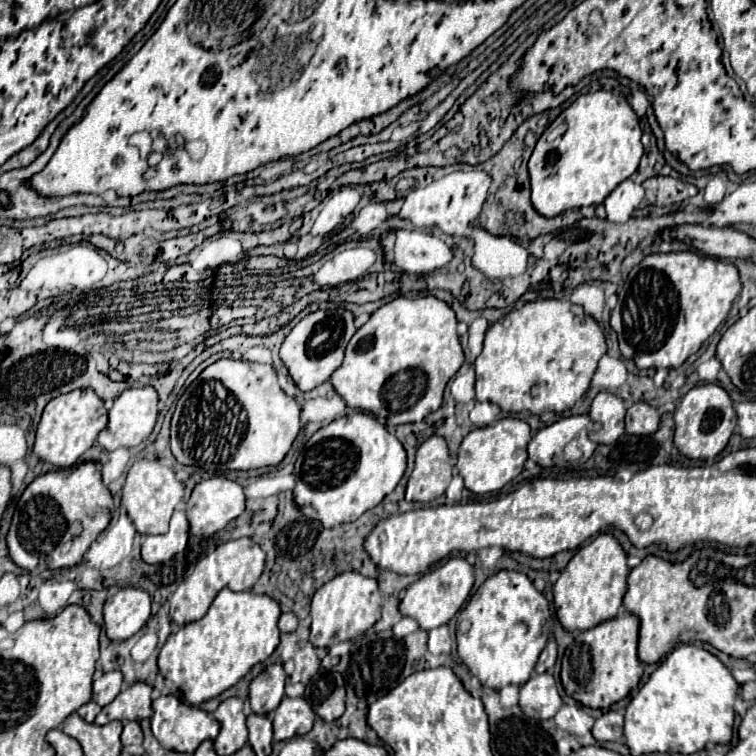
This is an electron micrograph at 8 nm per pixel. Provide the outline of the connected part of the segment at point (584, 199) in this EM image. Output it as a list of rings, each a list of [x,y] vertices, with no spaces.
[[[597,91],[577,97],[539,137],[533,155],[527,163],[531,179],[531,205],[543,217],[555,217],[573,207],[599,205],[605,197],[625,179],[629,179],[644,155],[641,145],[641,127],[635,111],[625,97],[613,95],[609,91]]]

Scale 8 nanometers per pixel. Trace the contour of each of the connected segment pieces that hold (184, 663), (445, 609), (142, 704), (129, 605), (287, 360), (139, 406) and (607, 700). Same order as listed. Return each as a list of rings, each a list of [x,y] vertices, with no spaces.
[[[221,589],[203,619],[193,621],[181,627],[177,633],[169,635],[169,639],[165,641],[159,653],[159,671],[167,681],[171,681],[181,691],[187,703],[201,705],[203,701],[209,701],[221,695],[223,691],[227,691],[229,687],[233,687],[239,679],[243,679],[253,669],[253,665],[263,663],[267,657],[271,657],[271,653],[279,645],[279,635],[281,635],[277,627],[279,615],[281,609],[277,601],[267,595],[257,595],[253,591],[235,593],[231,589]]]
[[[451,557],[407,587],[407,593],[399,605],[399,611],[401,615],[415,619],[421,629],[429,631],[449,623],[457,615],[457,611],[463,607],[465,599],[469,597],[472,587],[473,567],[463,557]]]
[[[133,683],[101,709],[95,723],[105,725],[109,721],[141,721],[151,715],[151,687],[147,683]]]
[[[121,589],[105,601],[103,619],[111,641],[133,637],[151,617],[151,597],[141,589]]]
[[[337,307],[337,309],[327,309],[327,311],[315,311],[305,315],[285,337],[281,345],[281,361],[287,365],[289,375],[293,377],[295,385],[301,391],[311,391],[317,385],[325,383],[333,371],[343,363],[343,353],[349,343],[349,339],[355,335],[357,327],[353,325],[353,313]]]
[[[153,387],[123,391],[115,399],[115,403],[113,403],[113,407],[109,411],[107,427],[99,433],[101,447],[107,449],[107,451],[113,451],[117,447],[137,447],[139,443],[143,443],[151,435],[151,431],[155,427],[155,421],[157,421],[157,415],[159,415],[157,401],[159,401],[159,397],[157,397],[157,391]]]
[[[629,613],[577,633],[561,665],[561,683],[567,695],[591,709],[609,709],[613,703],[625,699],[639,685],[643,675],[643,665],[637,659],[637,635],[639,619]]]

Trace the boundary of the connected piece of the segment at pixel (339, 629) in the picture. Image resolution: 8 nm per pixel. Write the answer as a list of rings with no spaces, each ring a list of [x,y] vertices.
[[[345,571],[337,575],[333,581],[327,581],[311,599],[311,643],[313,647],[331,647],[333,643],[355,639],[357,635],[365,633],[369,627],[373,627],[381,619],[381,593],[377,587],[377,579],[363,577],[357,571]]]

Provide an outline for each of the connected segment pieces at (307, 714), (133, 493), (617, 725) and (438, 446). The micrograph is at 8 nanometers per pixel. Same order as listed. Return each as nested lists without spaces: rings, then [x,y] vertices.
[[[283,697],[279,707],[273,711],[273,737],[275,741],[285,741],[311,731],[315,723],[315,713],[303,697],[291,699]]]
[[[139,459],[127,471],[121,505],[125,507],[127,515],[133,519],[137,533],[141,533],[141,535],[167,533],[171,513],[181,499],[183,499],[183,483],[177,481],[175,471],[171,467],[165,467],[155,459]]]
[[[605,711],[593,725],[593,737],[599,743],[619,741],[623,735],[623,715],[617,711]]]
[[[429,437],[419,445],[415,469],[407,483],[407,501],[429,503],[441,497],[453,477],[451,457],[443,437]]]

